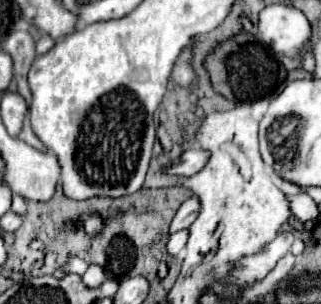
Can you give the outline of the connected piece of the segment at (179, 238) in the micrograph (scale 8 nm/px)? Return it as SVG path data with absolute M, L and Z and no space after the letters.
M183 229L179 233L173 233L171 239L169 239L169 243L167 243L167 251L171 255L179 255L183 251L183 247L187 245L187 237L189 237L189 229Z

